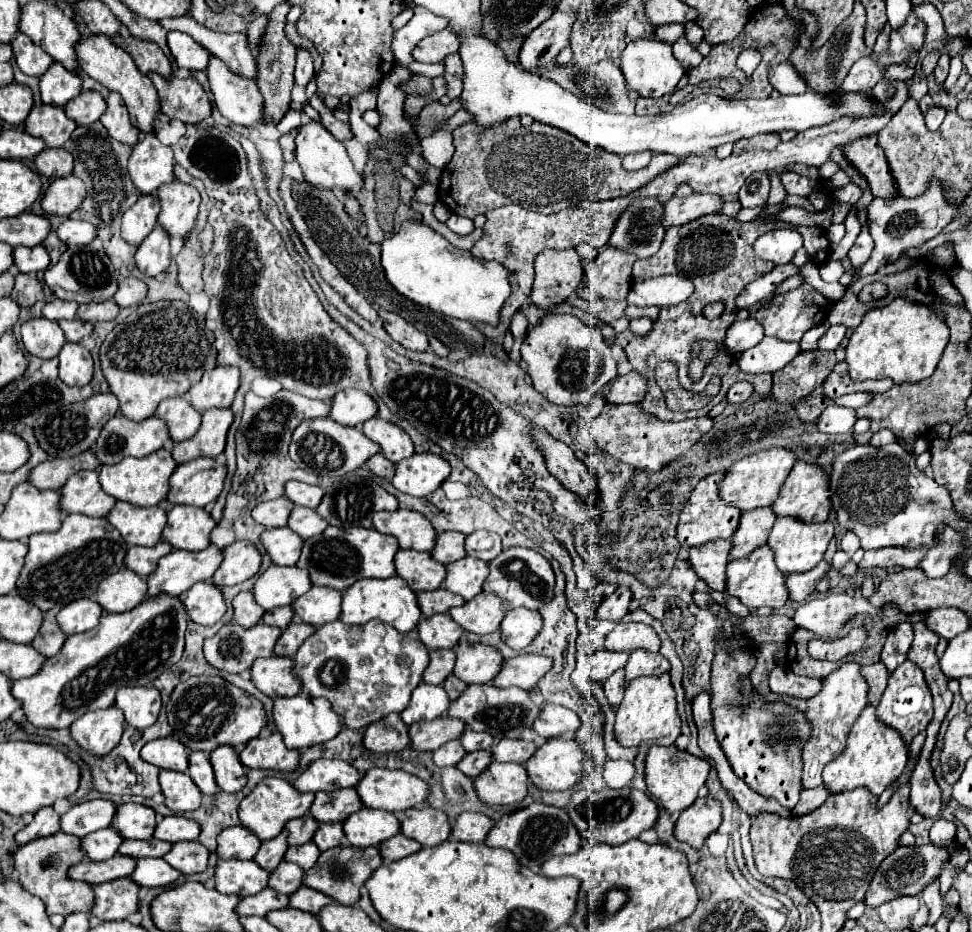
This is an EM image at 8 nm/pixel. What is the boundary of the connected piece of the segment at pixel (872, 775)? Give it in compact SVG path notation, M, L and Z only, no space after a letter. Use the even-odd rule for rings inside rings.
M866 707L858 721L852 725L848 733L848 741L844 751L824 767L824 785L830 793L842 793L856 787L868 787L872 795L880 797L886 787L890 787L900 773L904 771L908 761L908 753L900 735L880 723L874 715L874 707Z

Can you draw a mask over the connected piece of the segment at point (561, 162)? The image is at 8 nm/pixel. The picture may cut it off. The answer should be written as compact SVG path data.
M508 119L508 123L502 123L500 127L492 127L492 131L476 131L472 123L464 123L458 129L454 129L454 157L444 167L440 185L438 185L438 199L448 207L454 215L464 215L468 219L474 219L480 213L486 213L496 207L504 205L520 205L528 211L536 211L542 215L550 215L568 207L574 207L576 203L588 199L588 201L604 201L604 199L616 199L622 195L628 195L630 191L636 191L644 187L648 181L652 181L660 171L666 171L668 167L674 167L682 161L682 157L676 155L652 155L652 161L640 169L640 171L626 171L622 169L622 159L618 155L606 153L598 147L588 147L574 135L560 131L556 127L548 127L546 123L532 123L524 127L520 119Z

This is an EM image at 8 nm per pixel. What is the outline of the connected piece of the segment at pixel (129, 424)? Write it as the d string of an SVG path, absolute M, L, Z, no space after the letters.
M118 413L100 431L100 437L96 439L96 443L92 447L92 453L98 457L100 467L102 467L102 465L120 463L122 457L128 457L128 455L132 455L132 457L146 457L146 455L154 453L156 449L160 449L160 447L171 452L173 446L174 441L170 439L166 423L162 419L158 419L156 415L148 417L148 419L140 421L140 423L136 423L136 421L130 421L130 419L126 419L124 415Z

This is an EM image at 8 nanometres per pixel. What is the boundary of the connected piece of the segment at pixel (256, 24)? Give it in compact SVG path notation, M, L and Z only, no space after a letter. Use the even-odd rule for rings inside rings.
M258 15L258 17L254 17L254 21L252 21L250 27L248 27L248 41L250 41L250 49L252 49L254 55L256 55L256 47L258 47L258 43L260 43L260 39L262 39L262 35L264 35L266 23L268 23L268 17Z

